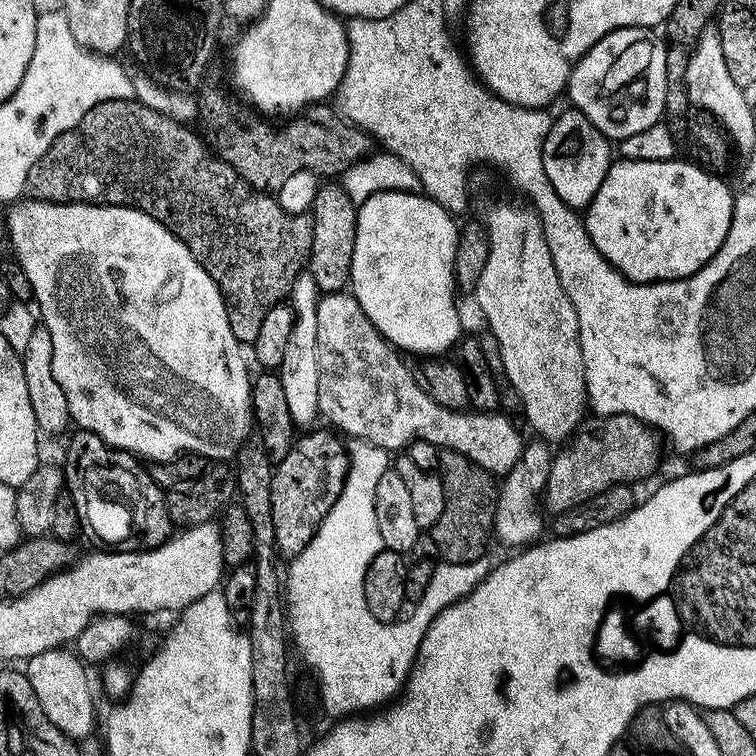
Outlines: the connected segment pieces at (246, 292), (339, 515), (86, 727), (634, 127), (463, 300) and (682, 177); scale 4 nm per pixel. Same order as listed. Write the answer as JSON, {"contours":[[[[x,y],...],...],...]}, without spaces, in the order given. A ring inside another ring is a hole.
{"contours":[[[[136,98],[104,101],[100,105],[94,106],[76,126],[57,137],[38,162],[31,167],[25,189],[27,195],[35,200],[60,204],[124,205],[152,215],[157,222],[170,229],[188,247],[190,254],[194,254],[194,258],[204,267],[206,274],[210,274],[210,278],[214,278],[220,296],[224,299],[224,305],[228,307],[228,314],[232,318],[233,325],[238,329],[239,335],[243,339],[245,336],[248,340],[259,341],[266,330],[266,318],[270,318],[270,310],[274,310],[274,302],[278,302],[283,296],[293,295],[293,292],[298,289],[296,275],[305,271],[308,255],[312,253],[312,222],[307,215],[292,216],[290,213],[284,212],[275,195],[258,192],[251,188],[225,160],[221,160],[209,145],[208,149],[190,129],[192,128],[140,103]]],[[[354,438],[350,440],[350,468],[346,470],[341,492],[333,499],[330,510],[322,522],[322,534],[318,534],[318,542],[302,554],[297,564],[291,565],[292,572],[286,576],[286,595],[283,607],[286,609],[286,620],[290,625],[291,641],[299,652],[300,660],[317,665],[323,673],[324,701],[326,718],[333,720],[351,708],[376,703],[386,695],[394,694],[395,688],[403,681],[410,670],[411,659],[414,658],[418,645],[422,642],[423,632],[428,623],[435,617],[449,600],[457,598],[475,587],[480,579],[486,578],[495,567],[500,566],[511,553],[494,538],[491,550],[485,557],[472,563],[440,563],[432,568],[431,578],[424,590],[424,596],[416,602],[408,615],[396,623],[382,623],[373,614],[364,593],[364,579],[368,573],[370,562],[376,555],[384,551],[382,535],[379,534],[376,521],[376,487],[387,470],[391,469],[389,452],[383,445],[368,443],[367,440]]],[[[68,648],[54,651],[43,651],[42,654],[28,658],[24,664],[27,678],[33,682],[33,687],[40,692],[43,707],[51,713],[51,717],[59,721],[68,732],[91,737],[94,728],[94,698],[87,667],[75,651]]],[[[628,27],[619,28],[614,30],[610,34],[606,34],[601,40],[599,40],[580,60],[579,64],[575,65],[572,69],[572,77],[568,79],[568,86],[566,89],[566,96],[572,99],[571,107],[577,112],[581,112],[586,118],[590,118],[590,122],[594,122],[594,126],[602,133],[609,142],[619,142],[634,134],[644,132],[649,129],[650,126],[663,119],[665,115],[665,98],[668,93],[668,81],[670,79],[668,75],[668,46],[658,38],[657,33],[653,29],[642,27]]],[[[379,192],[370,198],[366,198],[366,202],[359,205],[356,216],[356,237],[354,238],[350,292],[362,306],[366,318],[372,323],[374,330],[378,330],[378,334],[382,334],[387,338],[404,356],[405,360],[420,368],[429,364],[458,364],[463,357],[465,348],[470,343],[470,337],[468,337],[468,298],[470,298],[470,291],[455,280],[455,254],[456,247],[459,246],[460,233],[458,224],[452,221],[454,219],[453,213],[425,194],[417,194],[415,192]]],[[[620,158],[609,167],[602,186],[598,186],[594,198],[588,203],[586,227],[592,245],[627,280],[634,284],[685,280],[687,276],[693,276],[718,251],[732,231],[734,192],[716,177],[719,175],[700,168],[680,158],[666,161]]]]}

